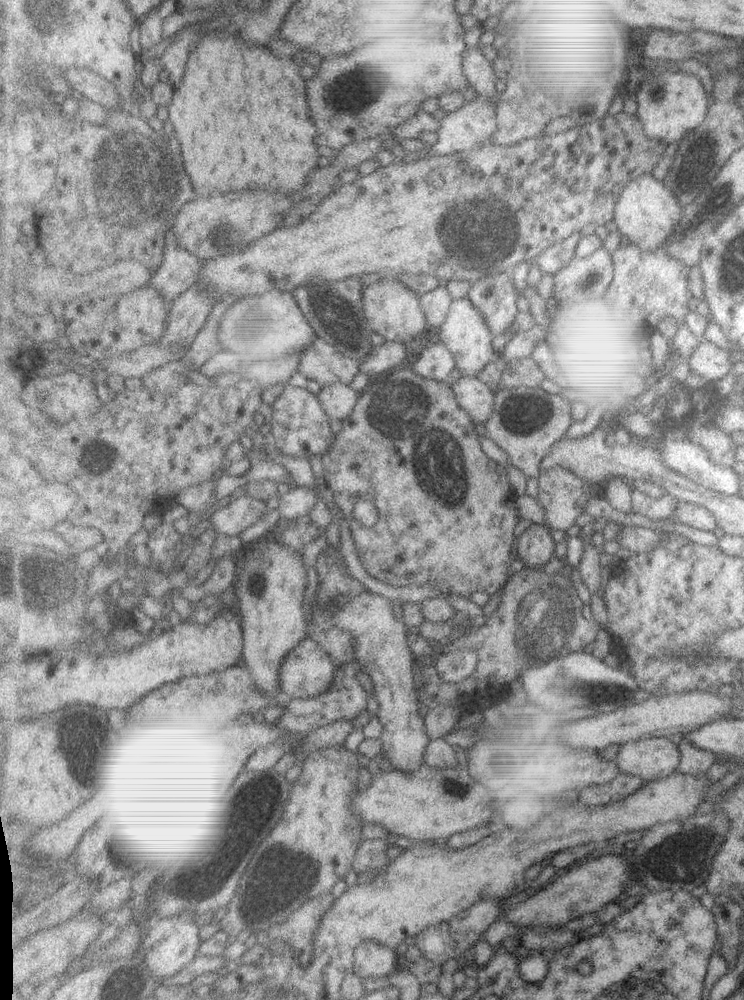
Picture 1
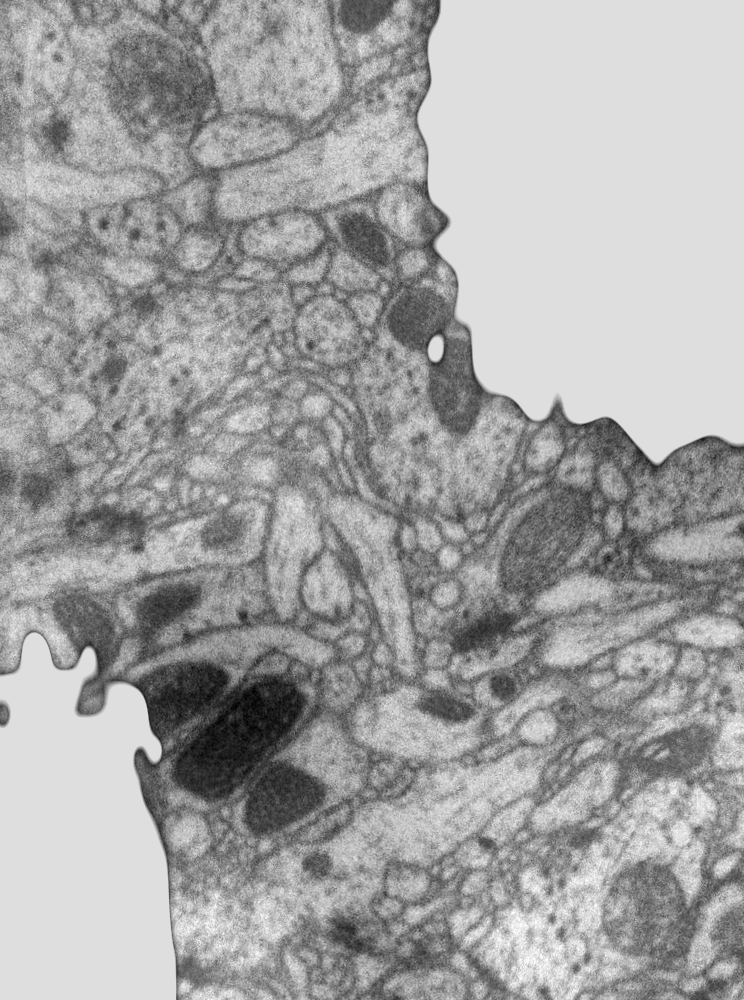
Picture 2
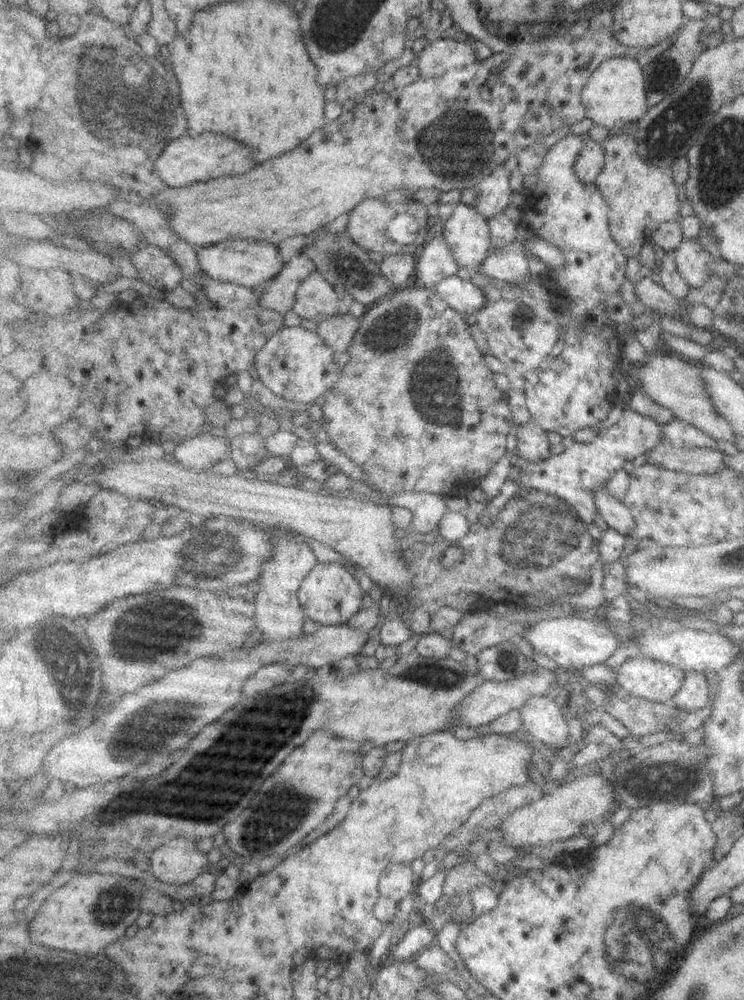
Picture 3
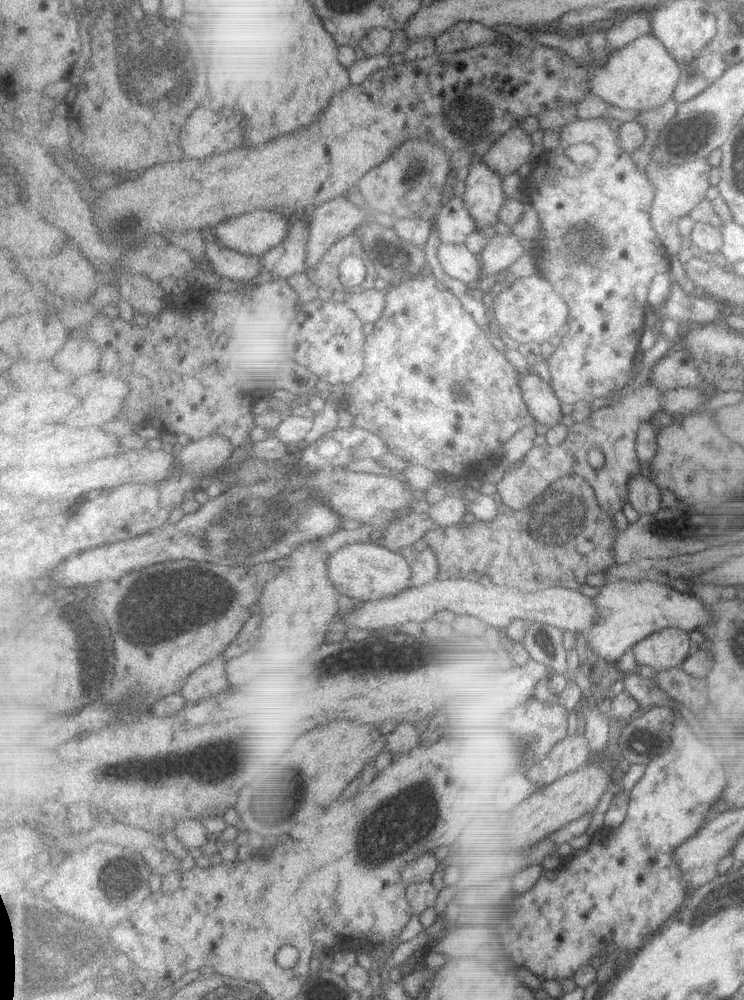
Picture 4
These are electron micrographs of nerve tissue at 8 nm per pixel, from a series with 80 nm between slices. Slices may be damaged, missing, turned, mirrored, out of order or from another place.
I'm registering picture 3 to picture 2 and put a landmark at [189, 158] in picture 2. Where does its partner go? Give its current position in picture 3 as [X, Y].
[161, 173]

